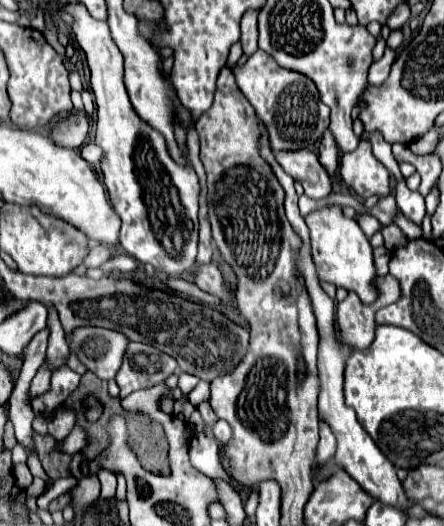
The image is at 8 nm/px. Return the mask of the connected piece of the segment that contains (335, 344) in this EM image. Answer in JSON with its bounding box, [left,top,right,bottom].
[258,126,408,506]

